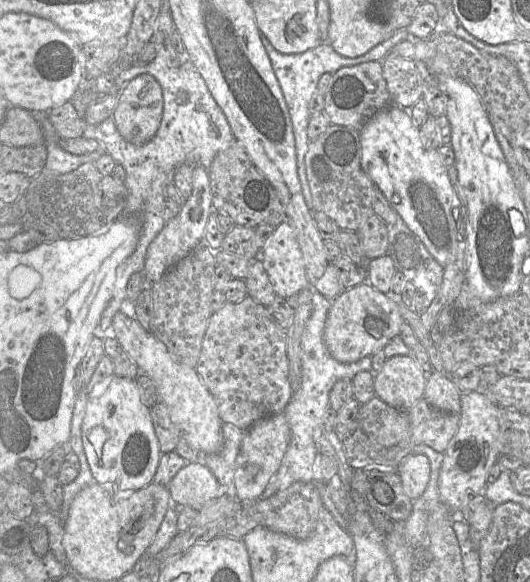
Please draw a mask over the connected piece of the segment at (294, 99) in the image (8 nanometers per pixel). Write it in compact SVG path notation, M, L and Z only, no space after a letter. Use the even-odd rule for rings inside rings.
M408 27L402 28L395 31L390 38L376 45L366 54L356 58L346 58L338 54L328 42L321 42L316 47L309 49L303 53L298 54L282 54L278 52L270 43L270 41L260 32L260 39L262 44L269 56L273 71L281 87L290 118L293 125L294 137L295 137L295 148L296 148L296 159L298 177L300 180L302 194L304 196L307 207L313 210L313 200L309 183L306 176L305 170L305 155L308 150L309 139L307 135L307 126L311 117L309 112L309 103L312 96L315 94L317 84L320 77L324 73L333 74L337 70L345 66L354 66L360 63L369 61L382 62L383 59L389 54L390 50L398 43L409 38Z

